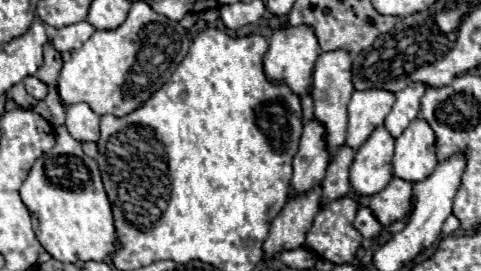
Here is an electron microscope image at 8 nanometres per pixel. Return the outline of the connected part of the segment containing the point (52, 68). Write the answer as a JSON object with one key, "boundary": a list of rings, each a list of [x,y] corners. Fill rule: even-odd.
{"boundary":[[[46,42],[44,44],[44,66],[36,72],[36,76],[40,80],[44,80],[46,84],[56,86],[58,84],[60,68],[62,68],[62,56],[60,56],[60,52],[50,42]]]}

